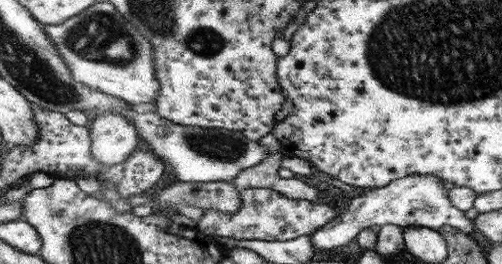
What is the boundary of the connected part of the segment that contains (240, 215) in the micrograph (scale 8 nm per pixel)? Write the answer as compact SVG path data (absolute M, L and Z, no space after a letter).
M241 189L240 209L223 212L216 208L206 208L196 224L195 231L211 237L231 237L234 239L259 239L260 241L290 241L300 235L311 235L325 226L338 214L328 206L304 199L288 199L274 189Z

